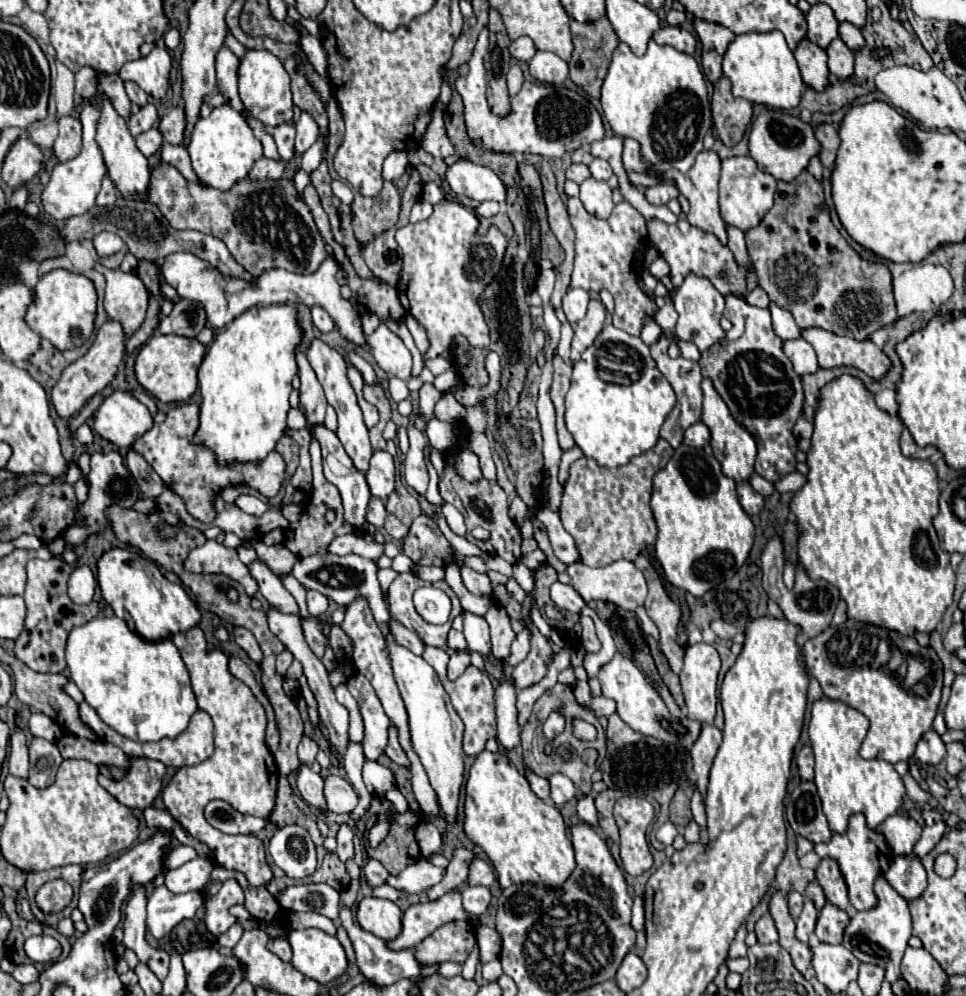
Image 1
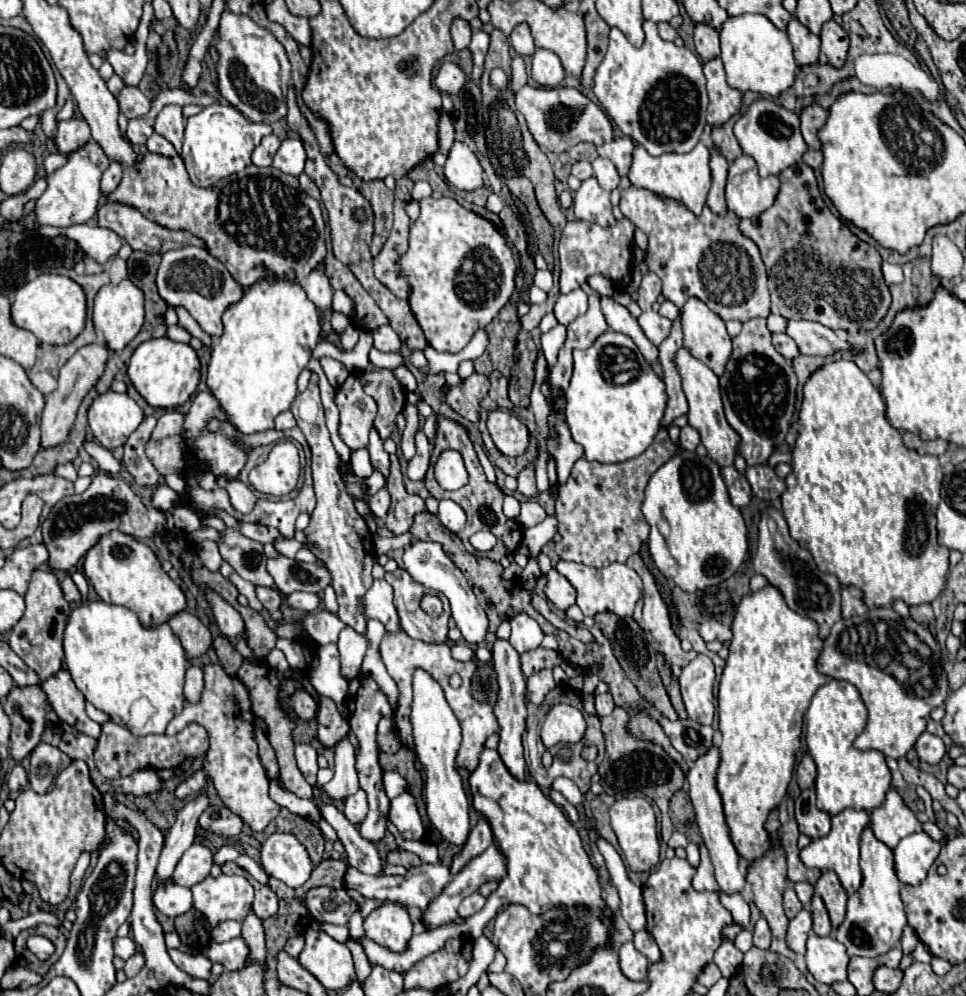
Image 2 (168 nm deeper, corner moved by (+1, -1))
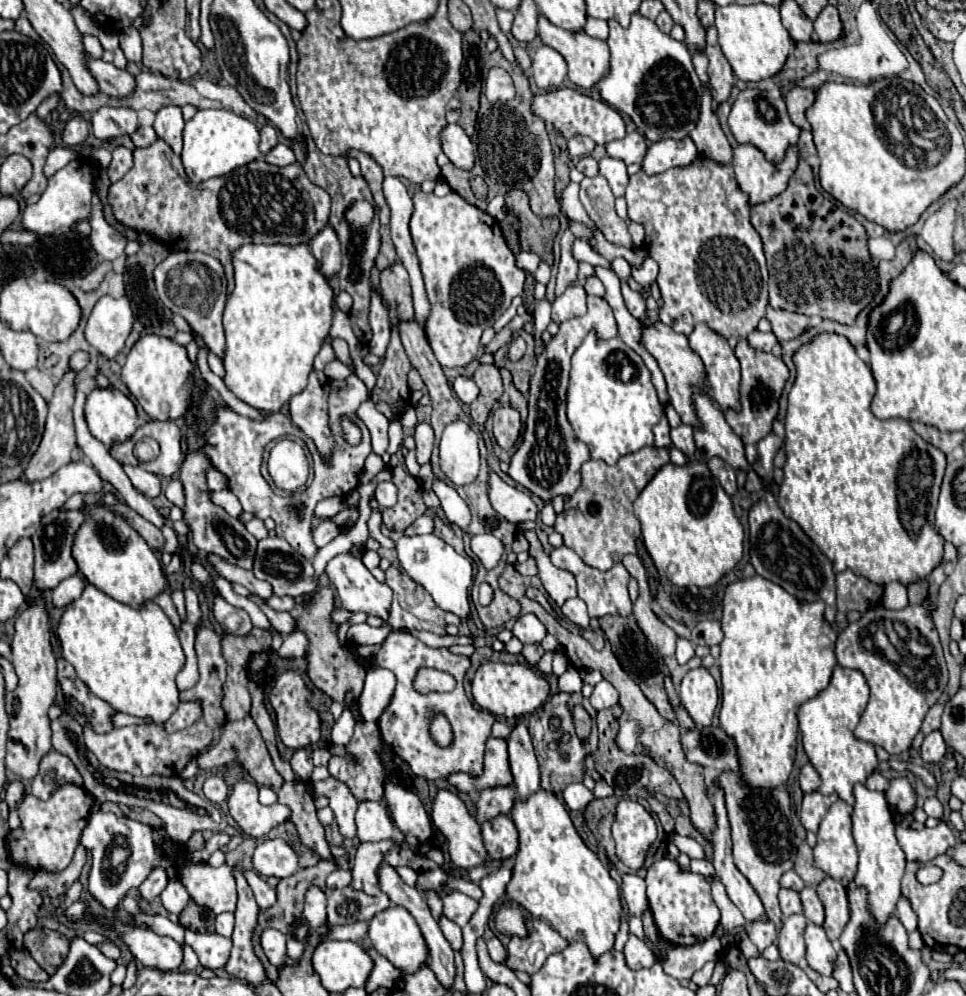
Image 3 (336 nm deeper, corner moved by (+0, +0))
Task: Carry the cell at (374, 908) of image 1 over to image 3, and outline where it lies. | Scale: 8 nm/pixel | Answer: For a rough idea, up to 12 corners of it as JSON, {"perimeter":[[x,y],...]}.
{"perimeter":[[391,906],[369,922],[369,944],[403,974],[427,966],[415,918]]}

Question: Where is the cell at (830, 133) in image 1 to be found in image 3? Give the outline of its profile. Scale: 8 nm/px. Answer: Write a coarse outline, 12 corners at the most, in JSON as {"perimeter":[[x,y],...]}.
{"perimeter":[[793,86],[785,94],[789,118],[809,130],[805,110],[813,104],[811,88]]}

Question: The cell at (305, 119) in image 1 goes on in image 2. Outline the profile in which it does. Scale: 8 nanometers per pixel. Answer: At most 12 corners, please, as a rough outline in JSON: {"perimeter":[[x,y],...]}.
{"perimeter":[[300,137],[284,139],[274,155],[274,167],[302,175],[306,149]]}

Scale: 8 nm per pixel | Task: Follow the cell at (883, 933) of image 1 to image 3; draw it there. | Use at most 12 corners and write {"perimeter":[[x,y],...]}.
{"perimeter":[[855,784],[857,886],[883,924],[901,896],[905,854],[885,796]]}

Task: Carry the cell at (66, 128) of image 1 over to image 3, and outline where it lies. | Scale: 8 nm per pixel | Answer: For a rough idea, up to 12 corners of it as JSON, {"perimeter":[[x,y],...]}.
{"perimeter":[[71,116],[63,130],[67,146],[81,146],[89,138],[83,116]]}

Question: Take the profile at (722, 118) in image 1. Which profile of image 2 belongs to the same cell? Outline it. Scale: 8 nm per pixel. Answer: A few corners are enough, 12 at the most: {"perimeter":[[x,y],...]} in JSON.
{"perimeter":[[720,59],[704,63],[708,125],[740,111],[742,93],[726,83]]}

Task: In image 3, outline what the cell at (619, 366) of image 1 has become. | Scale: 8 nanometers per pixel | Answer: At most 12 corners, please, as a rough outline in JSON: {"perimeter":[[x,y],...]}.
{"perimeter":[[589,332],[567,416],[591,458],[653,444],[663,408],[641,356]]}

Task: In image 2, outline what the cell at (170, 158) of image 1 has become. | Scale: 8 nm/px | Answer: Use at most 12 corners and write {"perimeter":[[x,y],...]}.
{"perimeter":[[158,133],[148,139],[150,153],[176,157],[178,153]]}

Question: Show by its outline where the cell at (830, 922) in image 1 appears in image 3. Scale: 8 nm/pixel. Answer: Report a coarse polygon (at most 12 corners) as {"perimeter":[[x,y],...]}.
{"perimeter":[[815,888],[801,890],[805,916],[823,924],[823,904]]}

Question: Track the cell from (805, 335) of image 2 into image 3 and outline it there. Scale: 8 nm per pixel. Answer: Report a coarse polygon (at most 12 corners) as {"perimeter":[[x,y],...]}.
{"perimeter":[[767,306],[765,318],[779,342],[795,338],[807,316]]}

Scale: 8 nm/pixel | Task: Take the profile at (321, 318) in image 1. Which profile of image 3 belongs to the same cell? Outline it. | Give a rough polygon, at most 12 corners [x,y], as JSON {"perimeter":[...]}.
{"perimeter":[[329,224],[311,240],[327,280],[341,270],[341,246]]}

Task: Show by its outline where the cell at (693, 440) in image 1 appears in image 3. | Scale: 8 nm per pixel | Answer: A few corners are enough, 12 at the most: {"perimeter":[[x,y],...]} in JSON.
{"perimeter":[[687,424],[671,428],[671,442],[693,458],[693,428]]}

